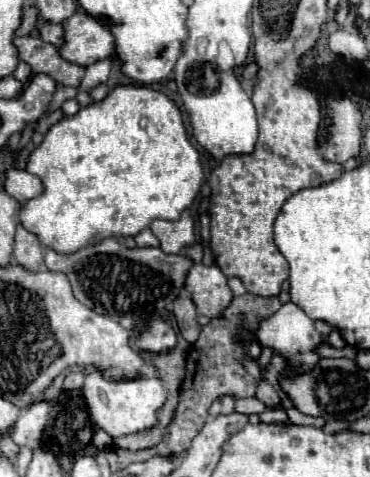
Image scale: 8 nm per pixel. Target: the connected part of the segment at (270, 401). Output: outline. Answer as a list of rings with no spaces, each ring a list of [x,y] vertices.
[[[261,381],[261,383],[258,383],[257,399],[259,399],[259,401],[263,401],[265,405],[269,405],[269,407],[279,405],[279,395],[275,393],[275,389],[273,389],[267,381]]]

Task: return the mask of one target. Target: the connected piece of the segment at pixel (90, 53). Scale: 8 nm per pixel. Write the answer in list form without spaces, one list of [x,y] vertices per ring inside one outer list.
[[[79,11],[65,21],[65,45],[61,47],[61,57],[77,63],[91,65],[115,51],[115,37],[111,33],[111,23],[103,23],[97,17]]]

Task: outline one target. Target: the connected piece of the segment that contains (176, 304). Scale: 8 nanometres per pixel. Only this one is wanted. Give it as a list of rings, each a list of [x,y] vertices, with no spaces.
[[[181,293],[175,301],[173,301],[173,315],[177,319],[179,331],[181,335],[189,341],[195,343],[197,335],[199,335],[199,325],[197,325],[197,309],[193,305],[193,301],[189,299],[187,293]]]

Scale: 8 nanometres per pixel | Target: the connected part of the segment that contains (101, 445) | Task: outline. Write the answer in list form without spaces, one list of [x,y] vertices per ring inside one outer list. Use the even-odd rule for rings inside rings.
[[[102,429],[94,431],[91,443],[99,450],[109,449],[113,446],[113,439]]]

